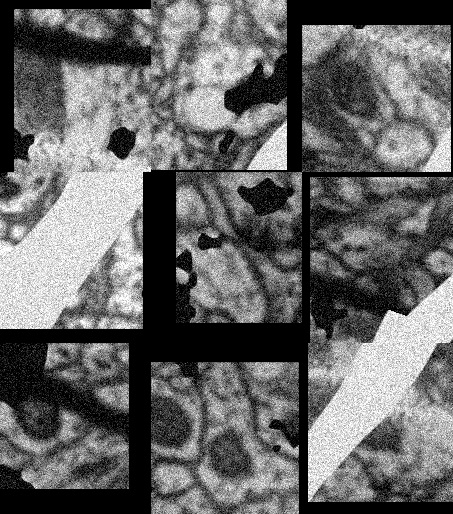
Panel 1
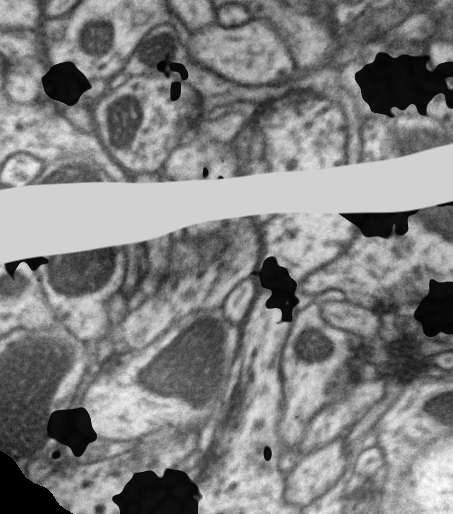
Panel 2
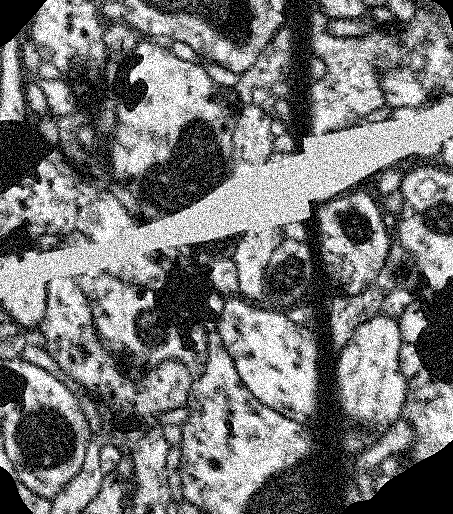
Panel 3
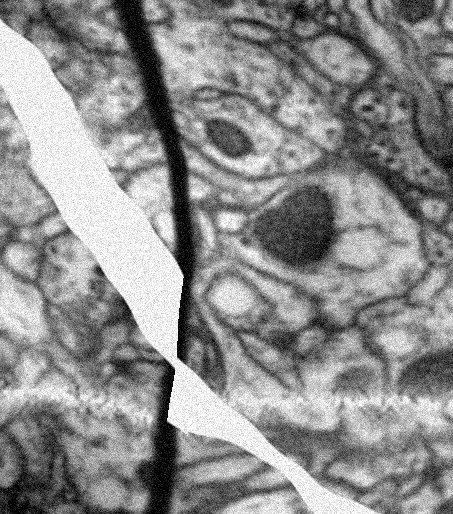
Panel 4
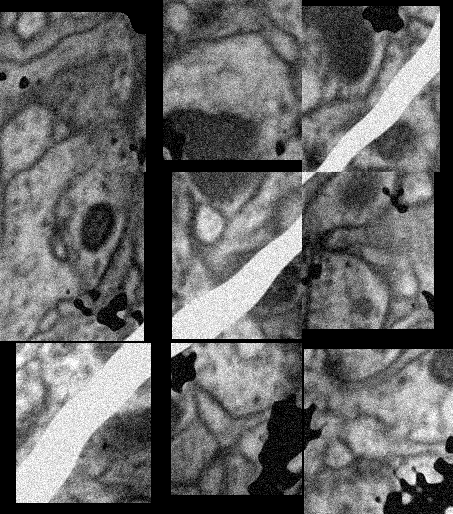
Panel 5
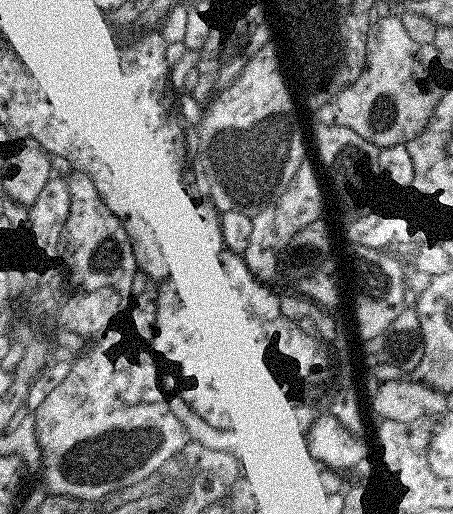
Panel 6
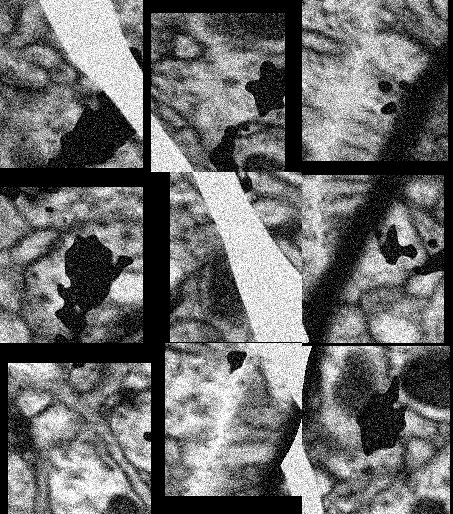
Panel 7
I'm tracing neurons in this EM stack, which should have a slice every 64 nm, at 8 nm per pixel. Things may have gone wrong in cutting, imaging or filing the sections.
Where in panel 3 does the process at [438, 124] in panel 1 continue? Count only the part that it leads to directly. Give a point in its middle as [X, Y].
[254, 141]

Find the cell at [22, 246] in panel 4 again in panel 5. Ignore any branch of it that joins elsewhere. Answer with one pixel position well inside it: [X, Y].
[253, 443]

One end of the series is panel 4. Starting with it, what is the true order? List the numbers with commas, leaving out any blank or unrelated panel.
4, 7, 5, 1, 3, 6, 2

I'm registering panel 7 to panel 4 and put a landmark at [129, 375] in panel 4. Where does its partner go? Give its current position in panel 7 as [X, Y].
[133, 405]

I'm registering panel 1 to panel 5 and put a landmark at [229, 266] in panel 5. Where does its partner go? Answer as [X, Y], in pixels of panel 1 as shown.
[350, 61]

